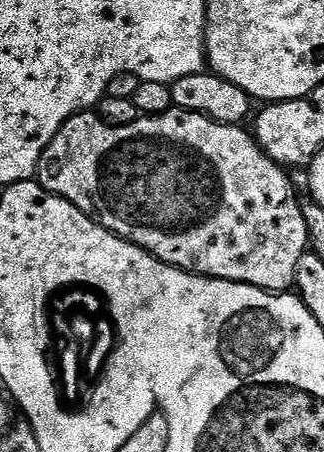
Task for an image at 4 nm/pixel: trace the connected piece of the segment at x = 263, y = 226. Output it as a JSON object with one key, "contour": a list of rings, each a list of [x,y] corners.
{"contour":[[[172,108],[156,117],[140,115],[129,127],[109,127],[94,112],[84,111],[71,117],[64,123],[57,135],[45,147],[39,160],[37,180],[45,191],[73,203],[85,215],[92,217],[101,227],[113,231],[121,239],[141,247],[150,253],[156,261],[163,261],[186,273],[197,273],[201,277],[216,277],[219,281],[236,281],[242,285],[252,285],[265,289],[268,293],[286,293],[295,284],[297,263],[303,253],[308,252],[307,224],[303,214],[303,205],[299,201],[300,194],[291,181],[291,173],[284,166],[276,165],[255,140],[250,132],[247,133],[239,125],[223,125],[200,113],[190,113],[184,109]]]}

